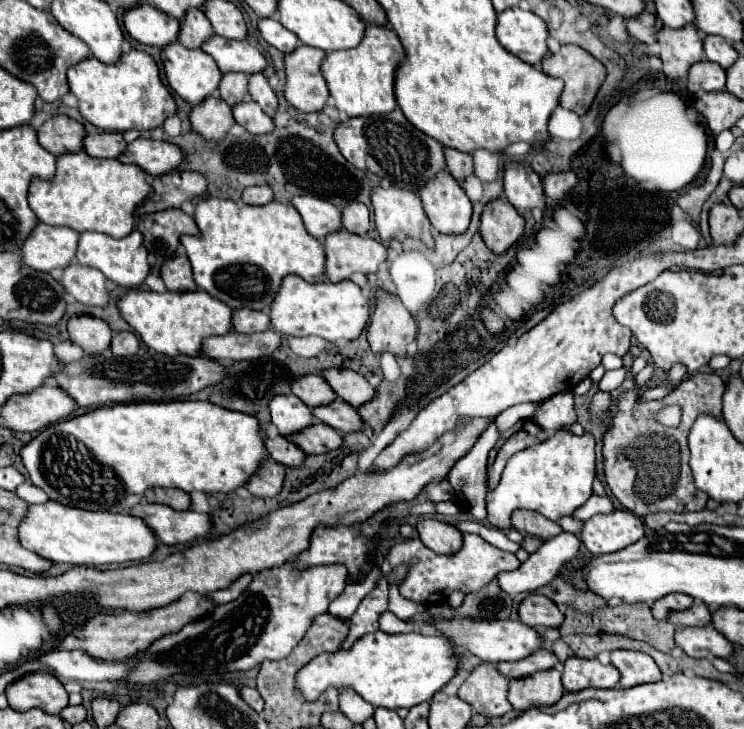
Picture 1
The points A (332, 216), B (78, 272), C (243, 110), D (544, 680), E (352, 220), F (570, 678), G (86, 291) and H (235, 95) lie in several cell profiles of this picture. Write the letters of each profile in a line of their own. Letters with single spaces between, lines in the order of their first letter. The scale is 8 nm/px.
A
B G
C
D
E
F
H

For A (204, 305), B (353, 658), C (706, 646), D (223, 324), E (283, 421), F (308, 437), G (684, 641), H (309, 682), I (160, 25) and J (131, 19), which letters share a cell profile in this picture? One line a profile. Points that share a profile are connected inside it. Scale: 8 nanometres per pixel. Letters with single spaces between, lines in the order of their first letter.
A D
B H
C G
E
F
I J

